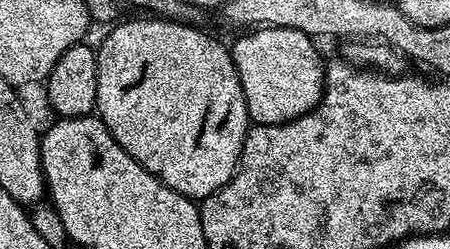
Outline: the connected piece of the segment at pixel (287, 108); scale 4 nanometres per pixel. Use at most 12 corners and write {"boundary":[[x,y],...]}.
{"boundary":[[257,27],[231,45],[253,125],[310,113],[326,62],[308,33]]}

